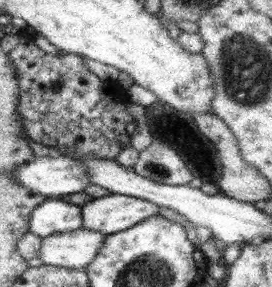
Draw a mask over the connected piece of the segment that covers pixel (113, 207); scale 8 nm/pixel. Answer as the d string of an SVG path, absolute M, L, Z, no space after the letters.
M111 193L85 203L81 212L82 228L112 235L159 215L160 206L137 197Z

